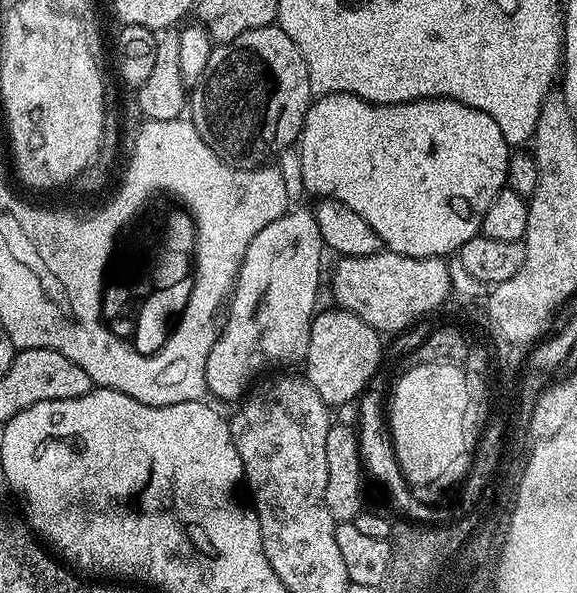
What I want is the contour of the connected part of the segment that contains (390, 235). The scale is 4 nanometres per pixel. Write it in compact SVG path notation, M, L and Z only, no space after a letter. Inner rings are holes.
M326 93L309 106L299 152L306 190L321 199L342 201L367 219L388 252L444 258L481 233L487 207L506 188L511 146L491 115L450 97L376 105L353 93Z

